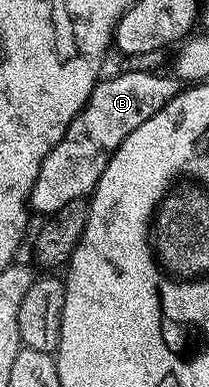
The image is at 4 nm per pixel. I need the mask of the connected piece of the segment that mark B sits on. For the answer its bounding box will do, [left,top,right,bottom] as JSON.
[28,68,182,216]

